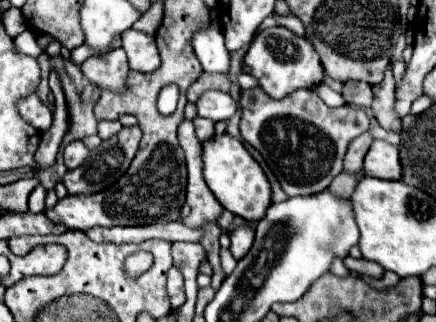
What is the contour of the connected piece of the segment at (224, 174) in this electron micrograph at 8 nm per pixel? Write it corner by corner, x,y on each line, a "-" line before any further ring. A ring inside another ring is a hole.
223,134
203,142
203,164
205,182
225,210
251,222
257,222
261,216
265,216
267,208
271,206
271,184
261,166
237,138

